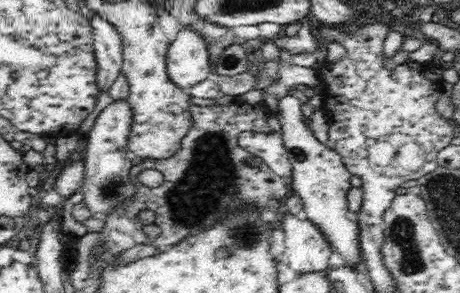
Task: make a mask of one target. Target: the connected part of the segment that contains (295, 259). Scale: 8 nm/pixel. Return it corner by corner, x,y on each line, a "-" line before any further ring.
290,215
279,220
279,227
285,231
285,249
281,260
297,276
308,272
328,272
333,249
320,231
301,215

